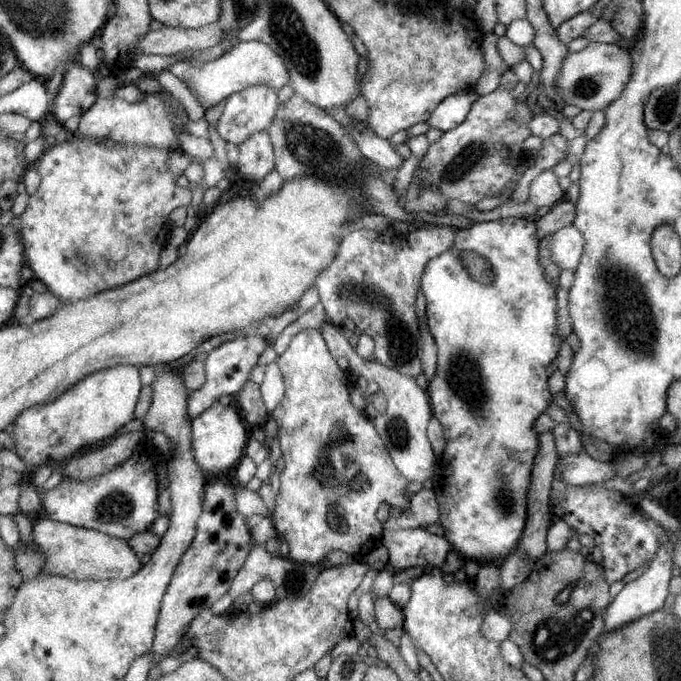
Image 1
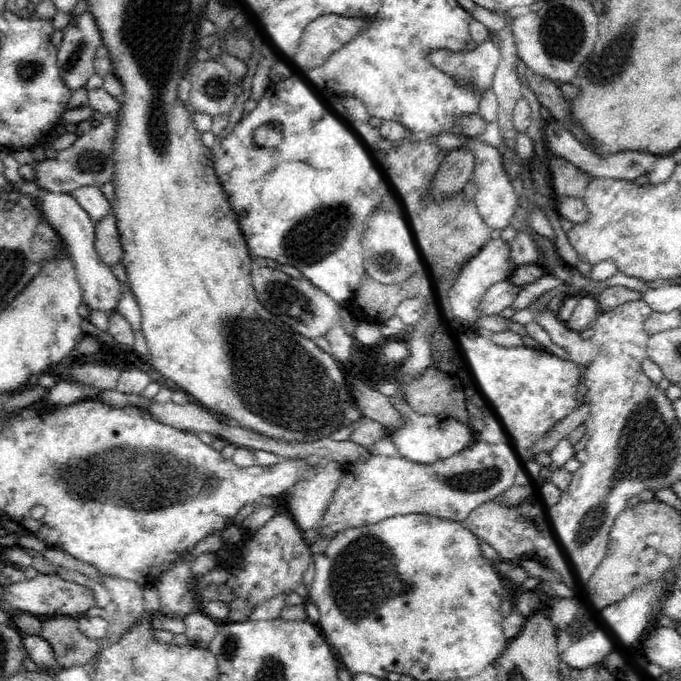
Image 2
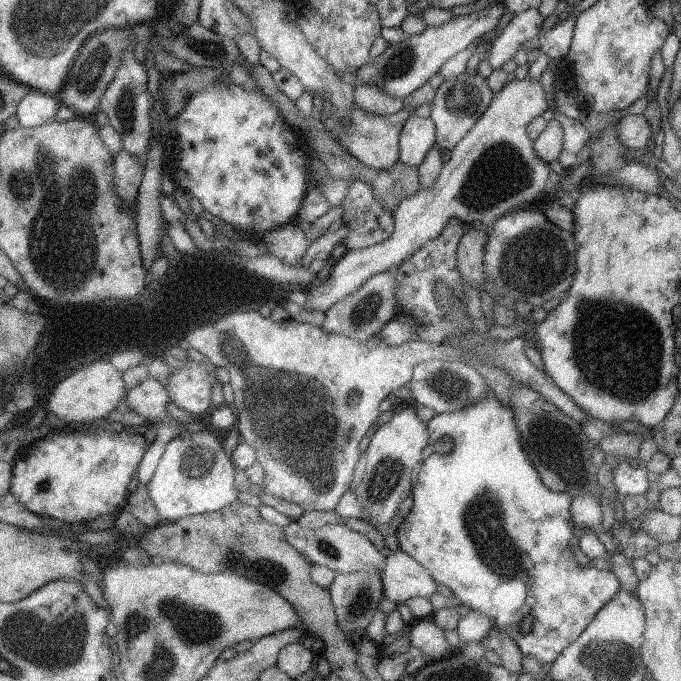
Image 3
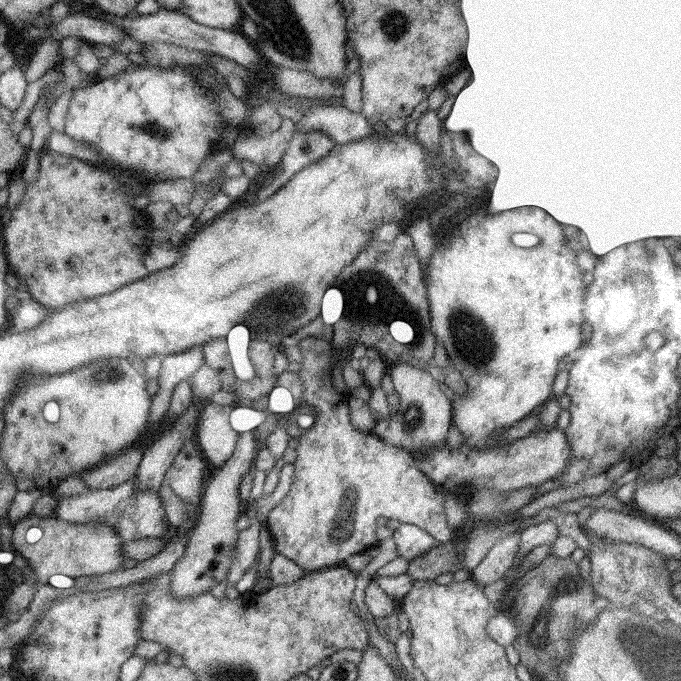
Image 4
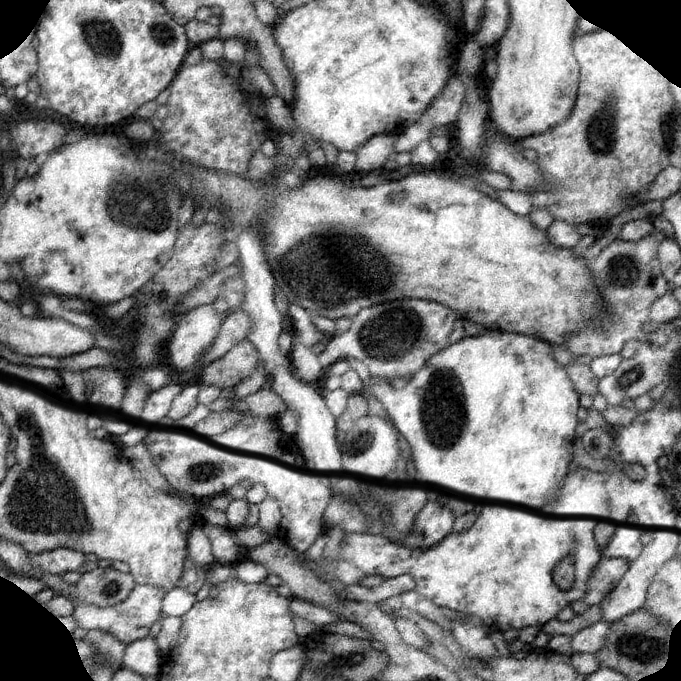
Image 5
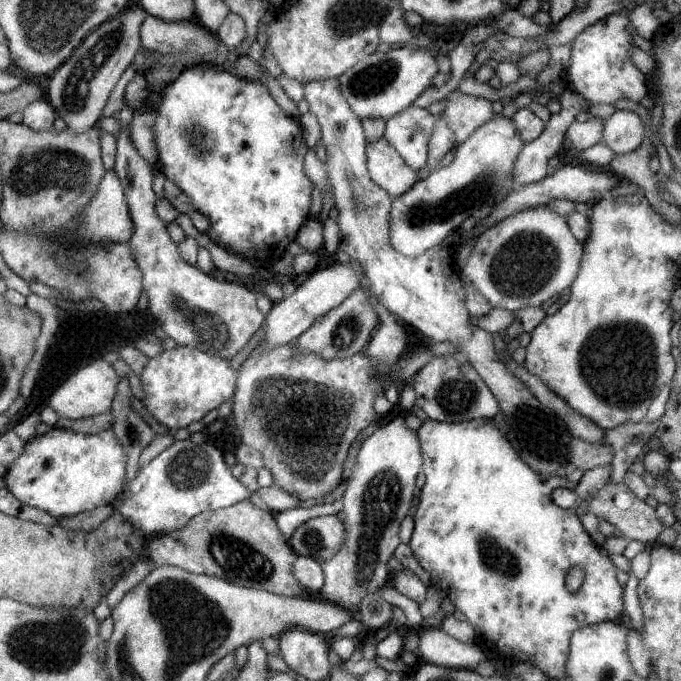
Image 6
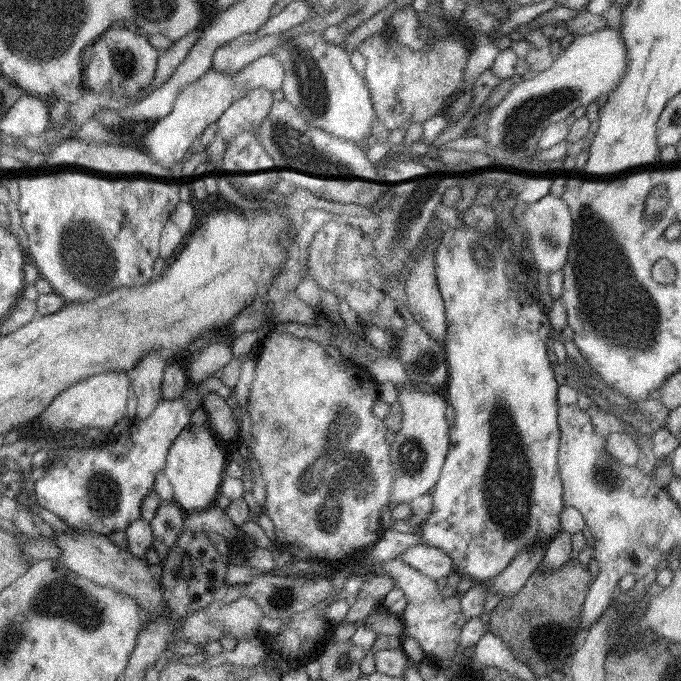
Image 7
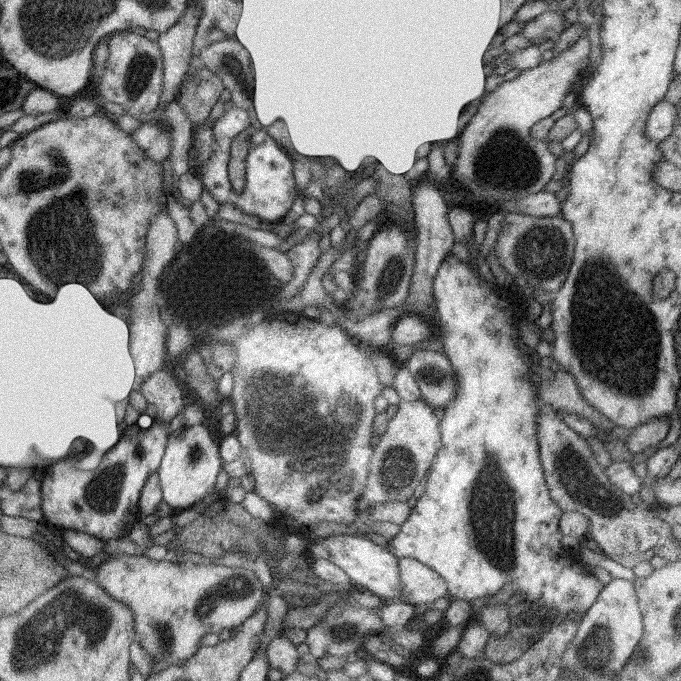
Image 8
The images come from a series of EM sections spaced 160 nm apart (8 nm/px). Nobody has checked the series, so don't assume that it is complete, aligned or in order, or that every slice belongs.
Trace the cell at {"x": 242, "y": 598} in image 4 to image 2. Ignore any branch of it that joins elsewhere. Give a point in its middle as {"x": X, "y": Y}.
{"x": 635, "y": 444}

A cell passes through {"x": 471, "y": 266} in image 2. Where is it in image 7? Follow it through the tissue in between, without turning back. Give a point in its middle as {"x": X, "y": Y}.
{"x": 322, "y": 454}

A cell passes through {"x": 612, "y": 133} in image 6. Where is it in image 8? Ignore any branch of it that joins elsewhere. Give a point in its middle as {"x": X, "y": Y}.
{"x": 661, "y": 123}

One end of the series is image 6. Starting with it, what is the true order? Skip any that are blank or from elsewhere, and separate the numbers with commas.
6, 3, 8, 7, 1, 4, 5, 2

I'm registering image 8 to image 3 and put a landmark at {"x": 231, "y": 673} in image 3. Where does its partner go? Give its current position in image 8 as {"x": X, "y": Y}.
{"x": 220, "y": 665}

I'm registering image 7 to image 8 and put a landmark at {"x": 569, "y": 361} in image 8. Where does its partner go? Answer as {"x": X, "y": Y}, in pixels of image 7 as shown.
{"x": 572, "y": 342}

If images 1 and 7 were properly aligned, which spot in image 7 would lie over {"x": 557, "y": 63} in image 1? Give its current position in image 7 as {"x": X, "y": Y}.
{"x": 574, "y": 55}

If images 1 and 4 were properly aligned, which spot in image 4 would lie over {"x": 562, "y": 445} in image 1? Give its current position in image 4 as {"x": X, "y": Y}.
{"x": 561, "y": 440}

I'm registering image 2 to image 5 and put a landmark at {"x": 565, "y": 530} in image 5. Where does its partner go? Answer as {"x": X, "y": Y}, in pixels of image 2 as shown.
{"x": 347, "y": 41}

